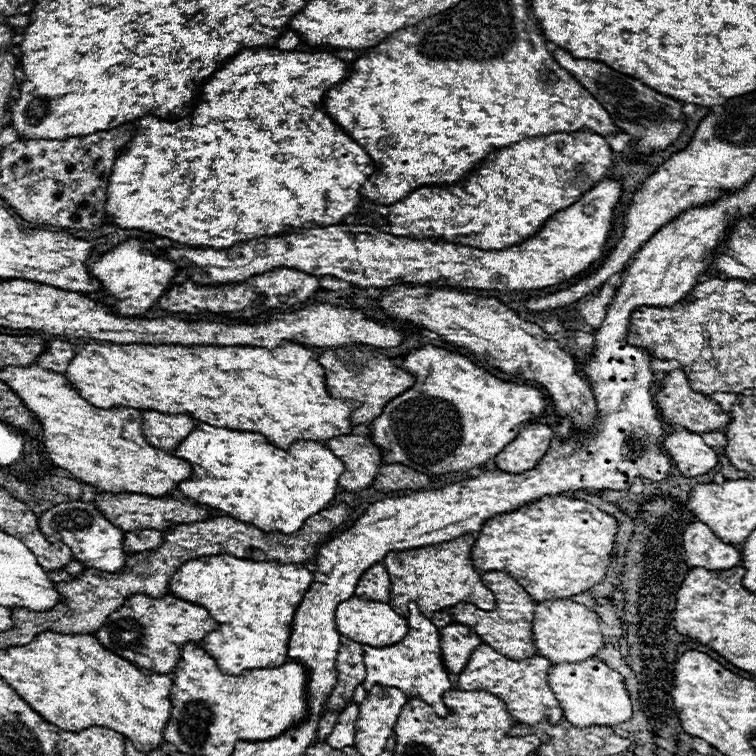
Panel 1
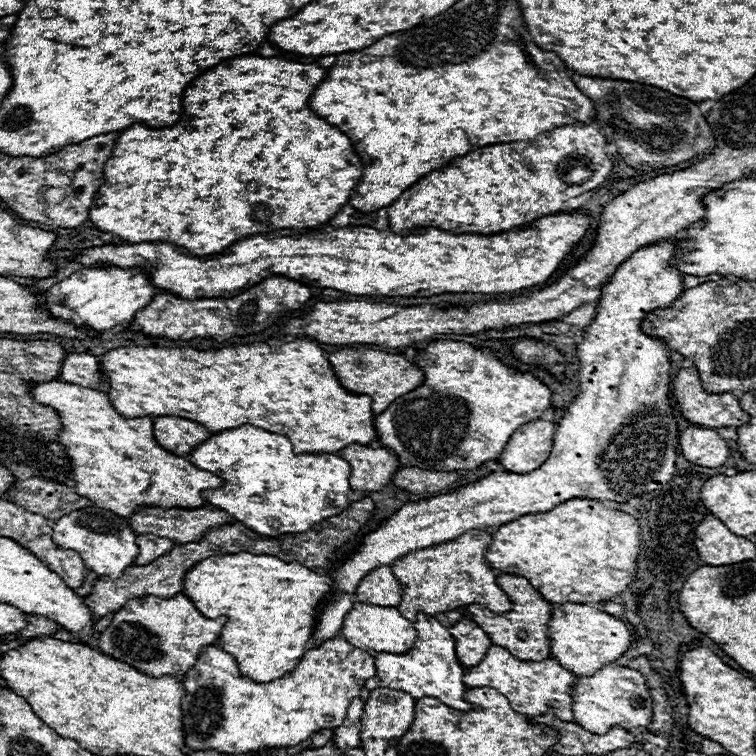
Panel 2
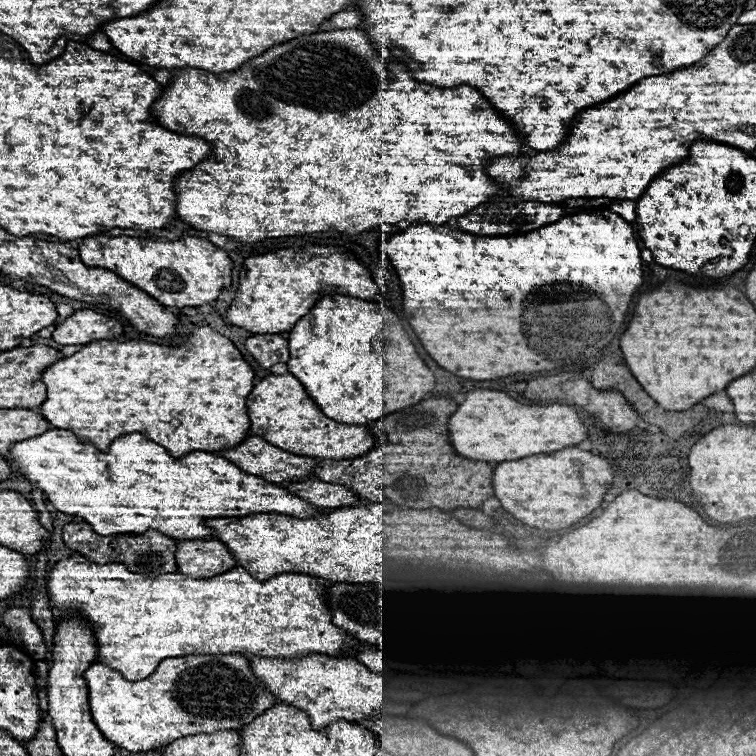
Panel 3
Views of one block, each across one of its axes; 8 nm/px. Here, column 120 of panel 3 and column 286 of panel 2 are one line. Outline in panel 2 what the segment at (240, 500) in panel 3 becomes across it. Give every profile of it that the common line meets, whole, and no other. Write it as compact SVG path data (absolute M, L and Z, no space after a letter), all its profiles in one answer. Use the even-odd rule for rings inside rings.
M240 426L234 430L224 430L214 434L204 444L194 448L188 460L202 470L214 472L218 478L226 480L226 488L216 492L204 492L212 506L228 512L234 520L246 524L250 530L262 536L280 536L280 534L298 534L306 532L312 526L324 522L330 516L342 514L348 506L350 494L350 464L336 454L294 454L292 444L282 434L272 434L254 426Z

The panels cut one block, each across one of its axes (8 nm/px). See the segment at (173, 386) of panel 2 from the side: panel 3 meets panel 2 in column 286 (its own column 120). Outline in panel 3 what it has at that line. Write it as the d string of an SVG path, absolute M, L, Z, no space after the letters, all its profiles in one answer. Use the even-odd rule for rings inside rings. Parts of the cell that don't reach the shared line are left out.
M208 326L196 328L180 346L158 346L144 340L100 340L44 370L42 380L48 388L48 400L40 406L40 414L52 426L76 432L76 436L92 440L104 452L114 440L134 432L164 446L174 458L184 458L190 452L222 452L236 448L250 434L246 398L254 388L254 378L252 366L234 344Z

